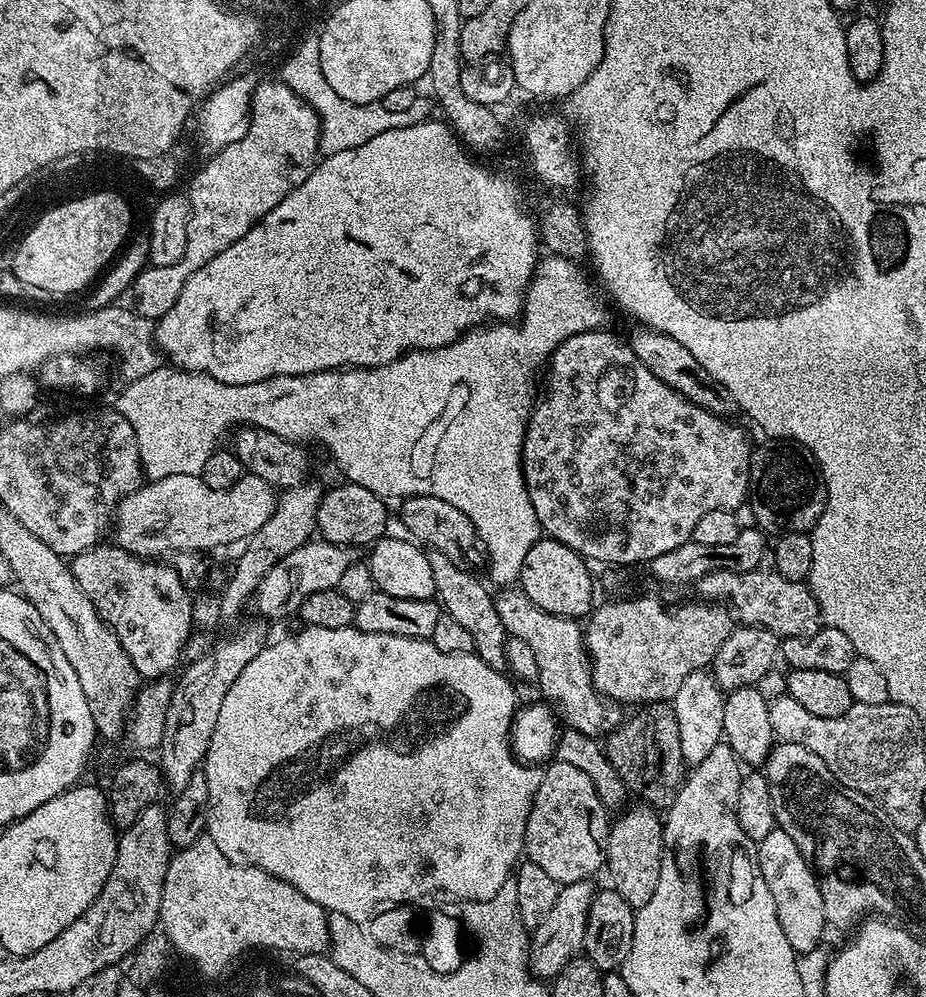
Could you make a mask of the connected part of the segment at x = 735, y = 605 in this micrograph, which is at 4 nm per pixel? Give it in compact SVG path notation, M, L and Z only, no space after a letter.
M775 570L755 572L711 572L697 580L694 588L700 591L699 599L715 602L727 608L741 625L749 628L765 628L780 638L810 638L822 627L818 602L804 582L790 582Z

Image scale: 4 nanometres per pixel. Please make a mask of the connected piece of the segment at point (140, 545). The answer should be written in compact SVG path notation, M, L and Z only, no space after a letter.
M170 474L170 478L148 480L141 483L126 498L122 498L114 513L114 543L117 548L125 548L141 558L164 558L173 552L207 553L207 548L220 548L223 544L236 544L247 541L274 514L277 489L272 488L262 478L245 474L230 490L210 490L199 476L190 474Z

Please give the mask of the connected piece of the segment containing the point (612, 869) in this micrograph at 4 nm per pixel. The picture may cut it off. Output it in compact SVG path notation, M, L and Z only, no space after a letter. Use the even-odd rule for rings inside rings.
M636 802L627 810L619 813L611 821L608 829L608 858L606 873L612 879L611 887L634 910L646 906L658 890L658 874L662 874L662 858L664 857L664 824L658 817L657 809ZM633 807L633 808L632 808ZM632 808L632 809L631 809Z

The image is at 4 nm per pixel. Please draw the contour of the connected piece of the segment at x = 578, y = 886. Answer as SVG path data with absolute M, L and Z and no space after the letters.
M592 880L563 885L546 918L542 918L542 922L538 922L538 926L531 929L530 967L533 976L541 981L551 981L570 961L583 953L588 911L592 906L594 895L592 886L594 886Z

